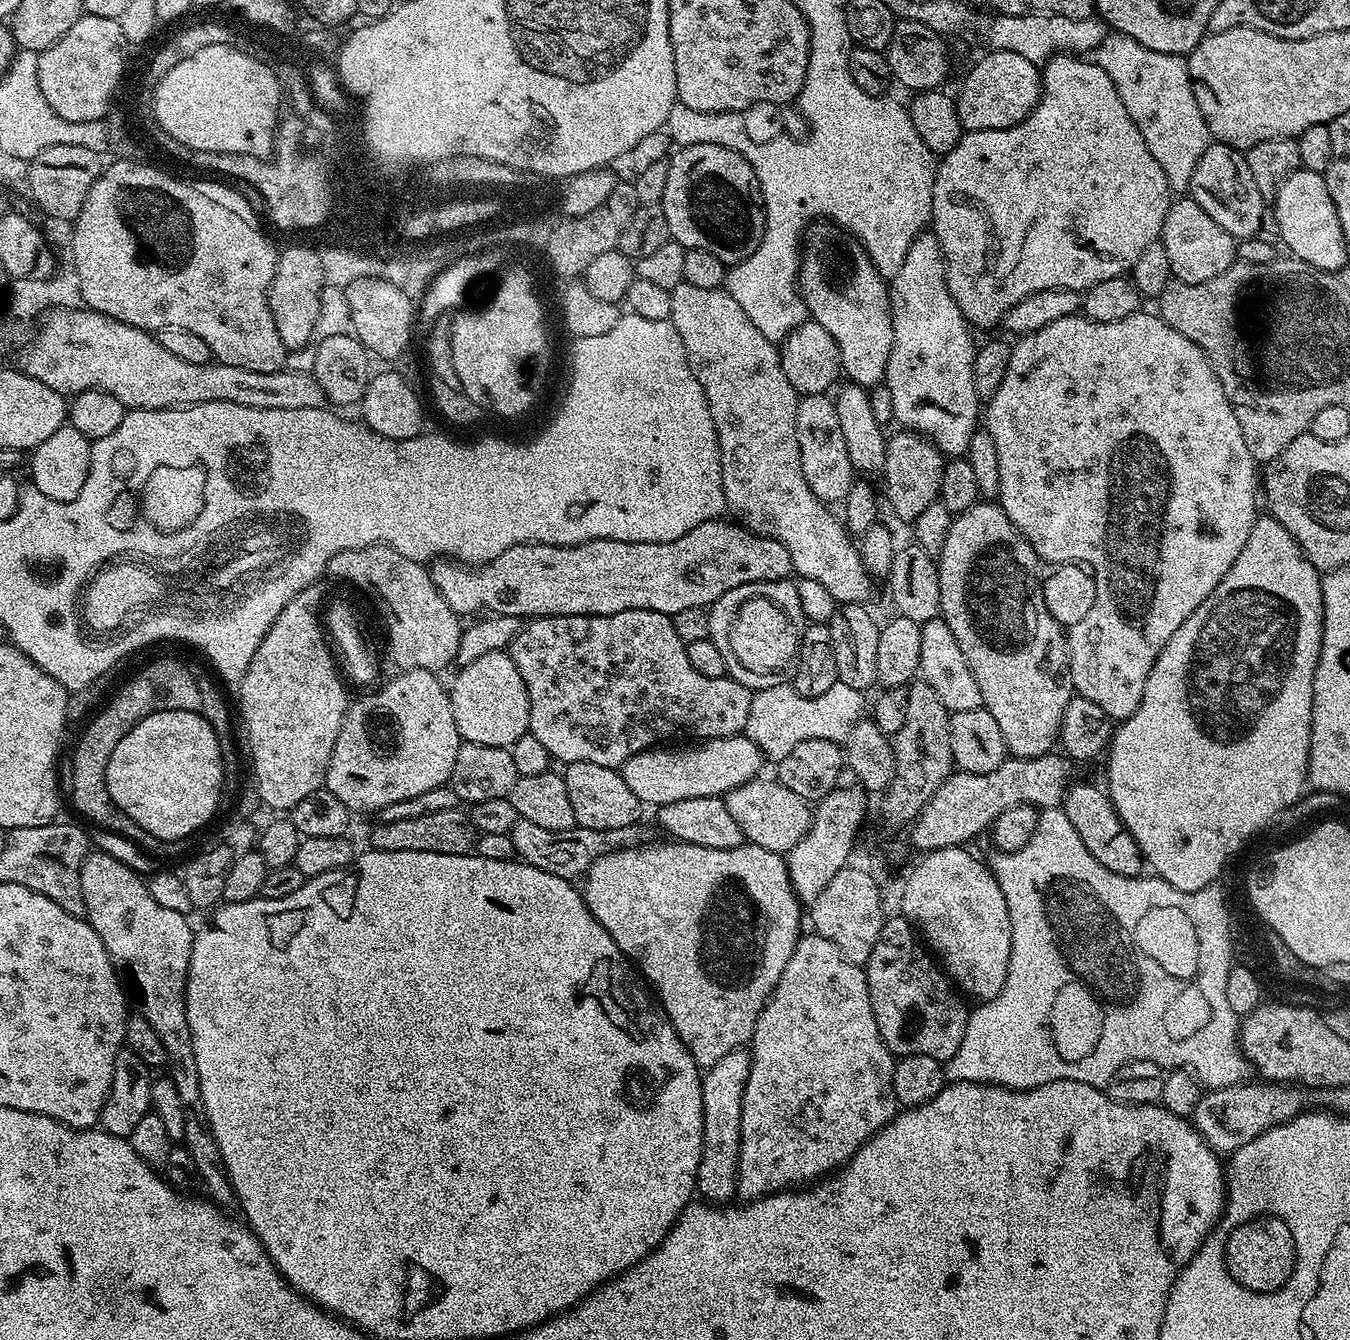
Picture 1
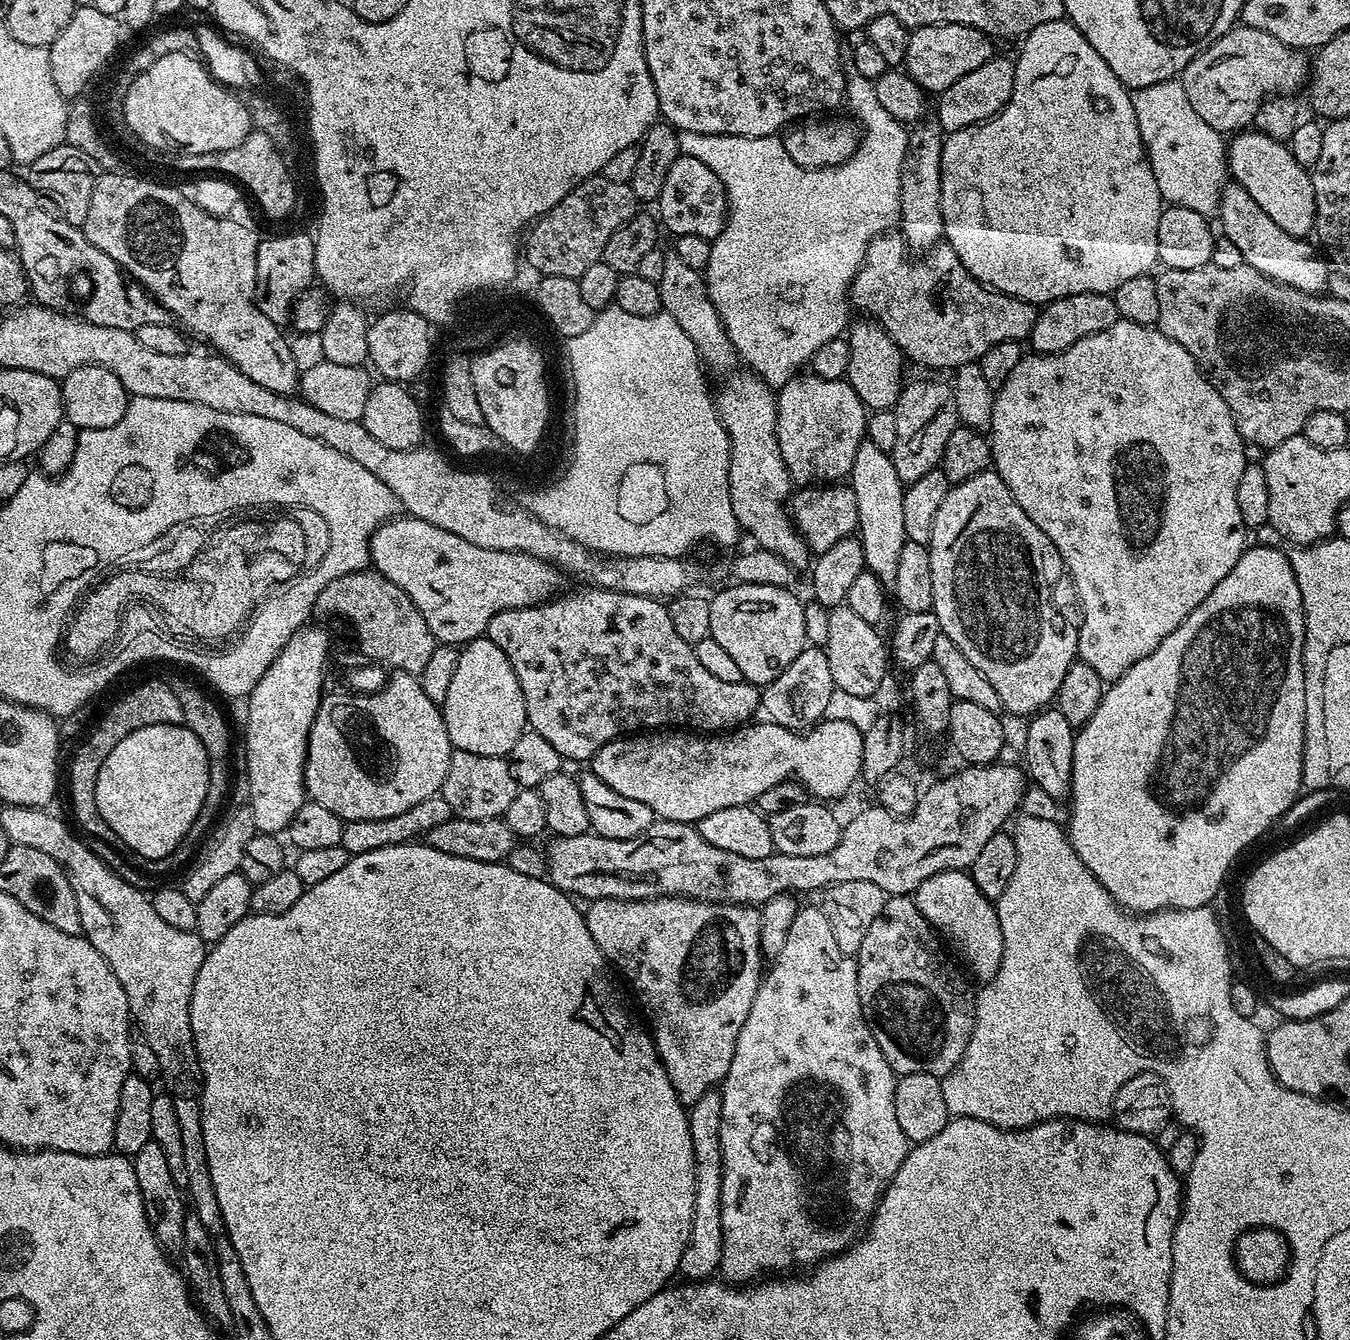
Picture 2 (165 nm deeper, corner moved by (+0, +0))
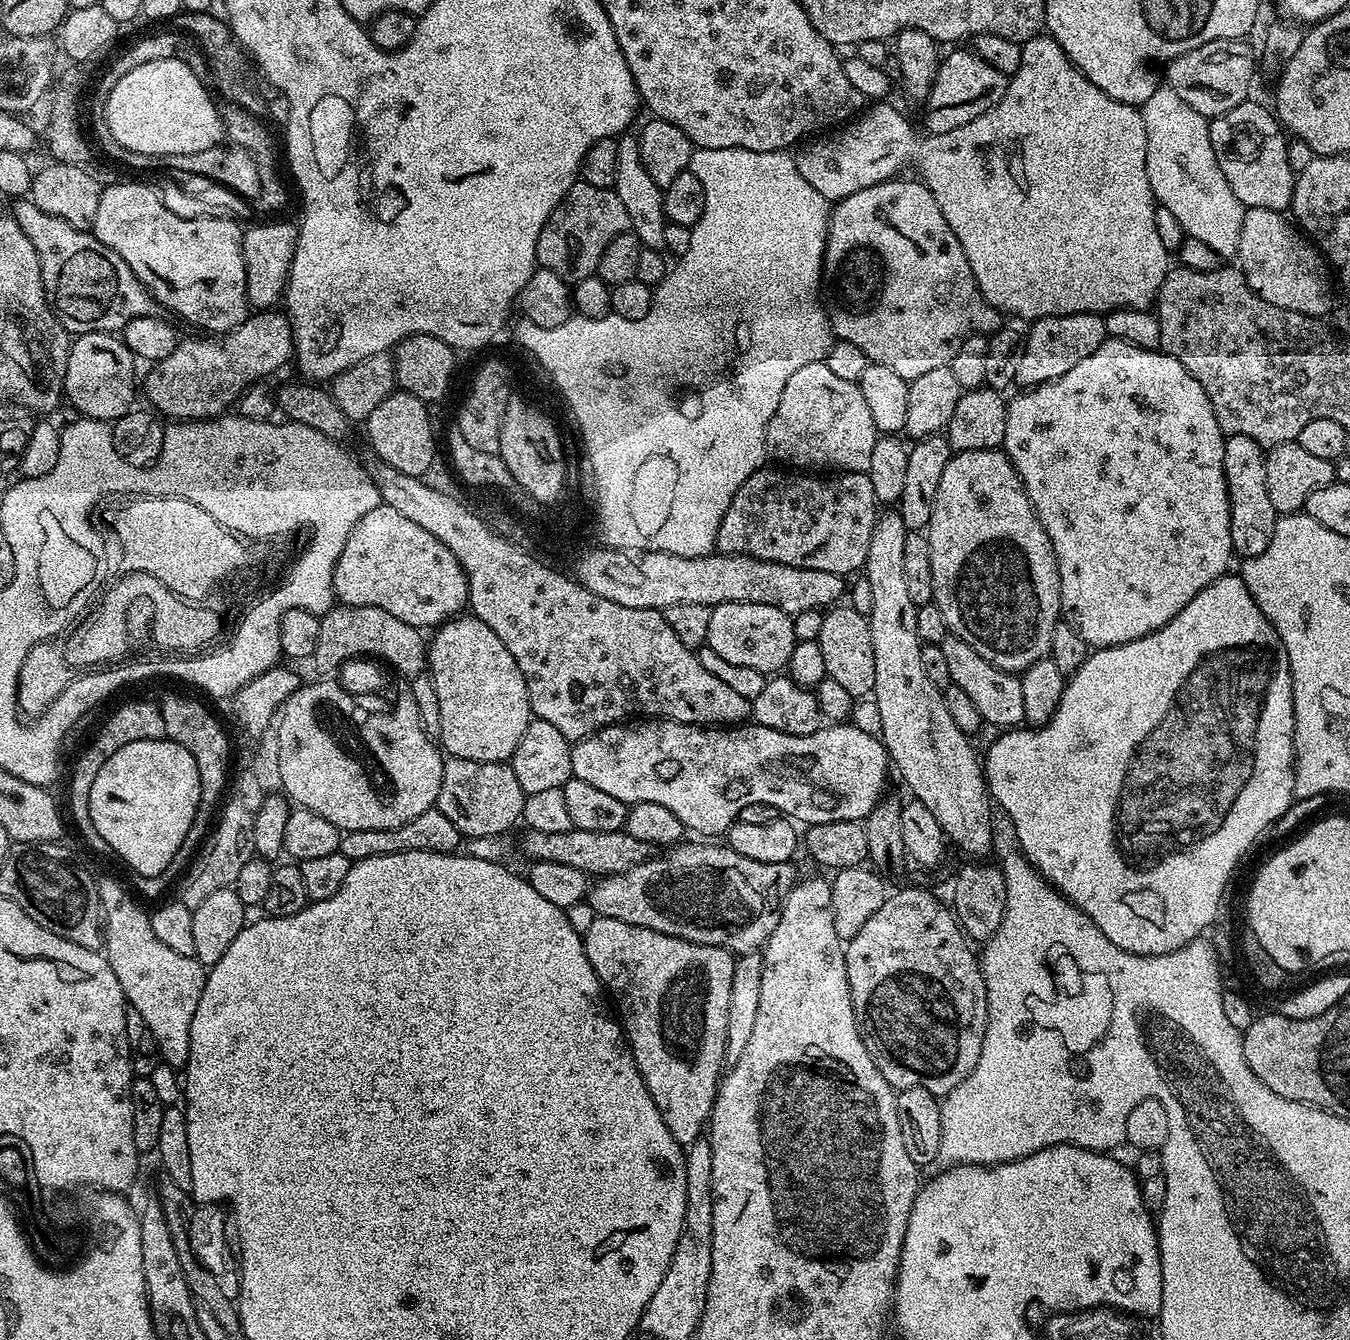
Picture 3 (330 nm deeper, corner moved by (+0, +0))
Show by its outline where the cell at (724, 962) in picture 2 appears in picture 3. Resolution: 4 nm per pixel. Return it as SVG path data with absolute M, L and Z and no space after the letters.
M609 916L592 918L582 935L586 958L590 958L594 974L598 974L601 985L614 1001L628 1047L646 1082L646 1090L650 1090L650 1098L654 1098L662 1114L662 1122L666 1122L670 1134L681 1146L694 1143L701 1139L700 1131L703 1128L705 1131L711 1121L716 1090L726 1068L726 1018L730 1014L730 982L734 982L736 956L725 948L695 944Z

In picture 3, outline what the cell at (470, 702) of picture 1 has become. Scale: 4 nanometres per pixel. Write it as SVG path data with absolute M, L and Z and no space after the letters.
M461 614L431 633L426 648L426 668L434 682L434 690L438 690L438 711L442 713L438 740L443 751L449 757L470 758L474 762L511 761L518 742L522 742L522 734L526 734L526 726L534 717L522 670L518 670L518 662L514 662L510 650L502 646L502 638L477 616Z

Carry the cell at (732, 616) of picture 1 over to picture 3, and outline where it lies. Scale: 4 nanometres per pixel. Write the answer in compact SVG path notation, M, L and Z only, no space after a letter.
M718 604L712 608L710 614L707 647L712 648L714 654L722 654L722 658L726 658L726 662L734 662L734 666L750 666L750 670L758 670L765 674L776 674L787 669L790 654L796 649L798 643L792 623L793 617L787 616L786 613L774 606Z

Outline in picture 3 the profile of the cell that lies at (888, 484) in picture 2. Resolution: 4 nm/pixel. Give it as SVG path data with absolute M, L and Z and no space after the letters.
M884 510L877 515L876 525L874 526L874 536L870 538L870 551L866 553L866 562L862 569L863 579L870 582L872 588L874 610L870 610L868 615L868 625L870 626L870 642L874 642L874 686L871 690L871 695L878 706L878 711L882 716L882 728L879 734L881 740L884 741L884 749L888 751L888 759L891 767L900 771L900 776L904 779L906 787L912 791L911 795L918 802L922 802L922 806L926 806L926 810L930 810L930 814L934 814L934 818L938 822L938 826L942 826L945 837L949 841L952 840L968 855L968 858L984 858L988 851L992 848L992 812L994 813L994 801L988 794L988 783L984 780L984 765L981 757L976 757L976 752L972 749L969 733L958 730L958 725L954 722L954 718L950 718L950 710L946 710L946 702L944 701L944 693L941 685L932 684L930 678L926 678L926 670L922 670L922 645L918 638L918 614L916 613L917 605L910 599L908 588L906 587L906 569L904 569L904 555L906 555L906 538L909 530L902 522L899 511Z

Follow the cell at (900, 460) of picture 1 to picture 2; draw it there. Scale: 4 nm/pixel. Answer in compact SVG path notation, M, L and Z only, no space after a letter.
M916 380L913 384L912 381L905 383L900 389L900 397L896 399L894 411L898 418L898 438L890 455L894 462L894 470L898 470L898 478L907 486L918 482L924 474L930 474L930 470L940 467L940 459L946 450L946 441L960 424L960 415L956 412L956 399L951 387L947 383L939 384L936 380Z

